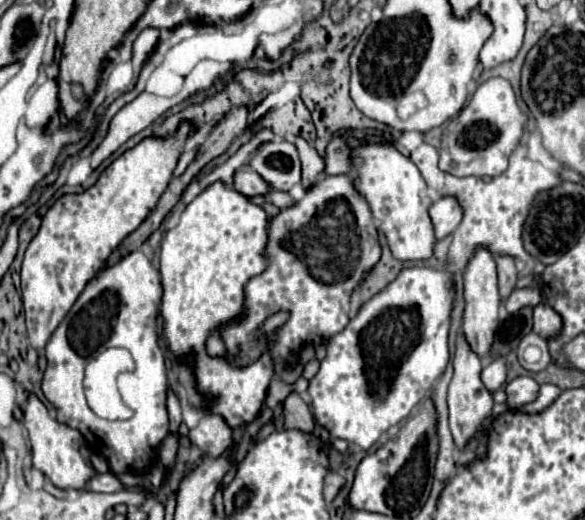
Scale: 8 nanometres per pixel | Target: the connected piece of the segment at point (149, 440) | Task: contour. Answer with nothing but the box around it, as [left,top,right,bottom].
[42,251,168,473]

